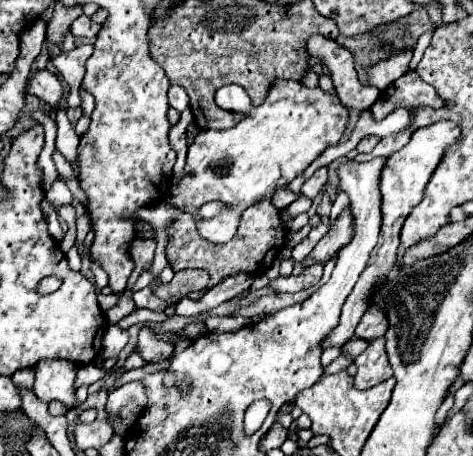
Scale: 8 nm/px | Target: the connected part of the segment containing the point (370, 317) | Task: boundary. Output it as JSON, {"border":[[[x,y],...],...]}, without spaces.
{"border":[[[371,308],[371,310],[367,310],[367,314],[363,314],[363,318],[355,330],[355,336],[363,338],[363,340],[375,340],[375,338],[385,336],[387,326],[389,326],[387,314],[381,308]]]}

